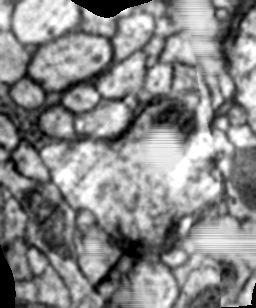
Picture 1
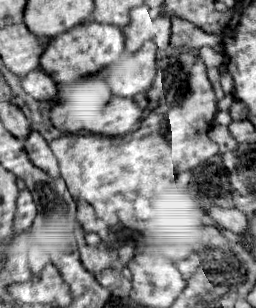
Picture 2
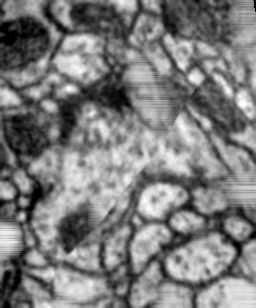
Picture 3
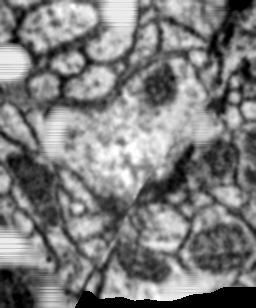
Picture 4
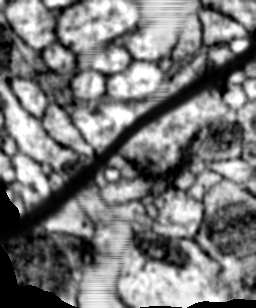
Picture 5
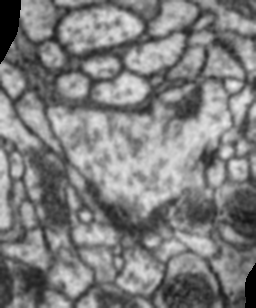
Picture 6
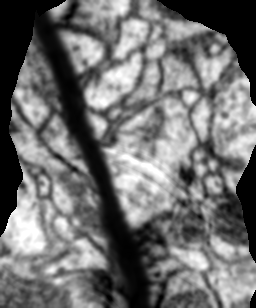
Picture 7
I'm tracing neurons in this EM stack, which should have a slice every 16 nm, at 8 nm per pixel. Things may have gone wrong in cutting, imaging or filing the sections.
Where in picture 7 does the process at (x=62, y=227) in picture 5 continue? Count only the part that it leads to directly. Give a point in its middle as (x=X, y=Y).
(x=87, y=257)

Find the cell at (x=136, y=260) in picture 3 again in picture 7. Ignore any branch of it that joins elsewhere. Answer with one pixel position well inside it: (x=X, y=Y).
(x=104, y=91)

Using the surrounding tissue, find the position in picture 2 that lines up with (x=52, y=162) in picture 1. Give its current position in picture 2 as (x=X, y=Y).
(x=60, y=155)

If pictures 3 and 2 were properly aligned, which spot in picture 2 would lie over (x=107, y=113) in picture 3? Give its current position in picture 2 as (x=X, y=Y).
(x=136, y=221)

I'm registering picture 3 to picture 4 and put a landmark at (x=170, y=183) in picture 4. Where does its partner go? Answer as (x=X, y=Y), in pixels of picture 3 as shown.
(x=79, y=103)

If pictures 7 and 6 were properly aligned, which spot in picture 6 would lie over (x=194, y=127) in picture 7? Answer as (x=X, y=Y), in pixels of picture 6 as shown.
(x=231, y=110)

